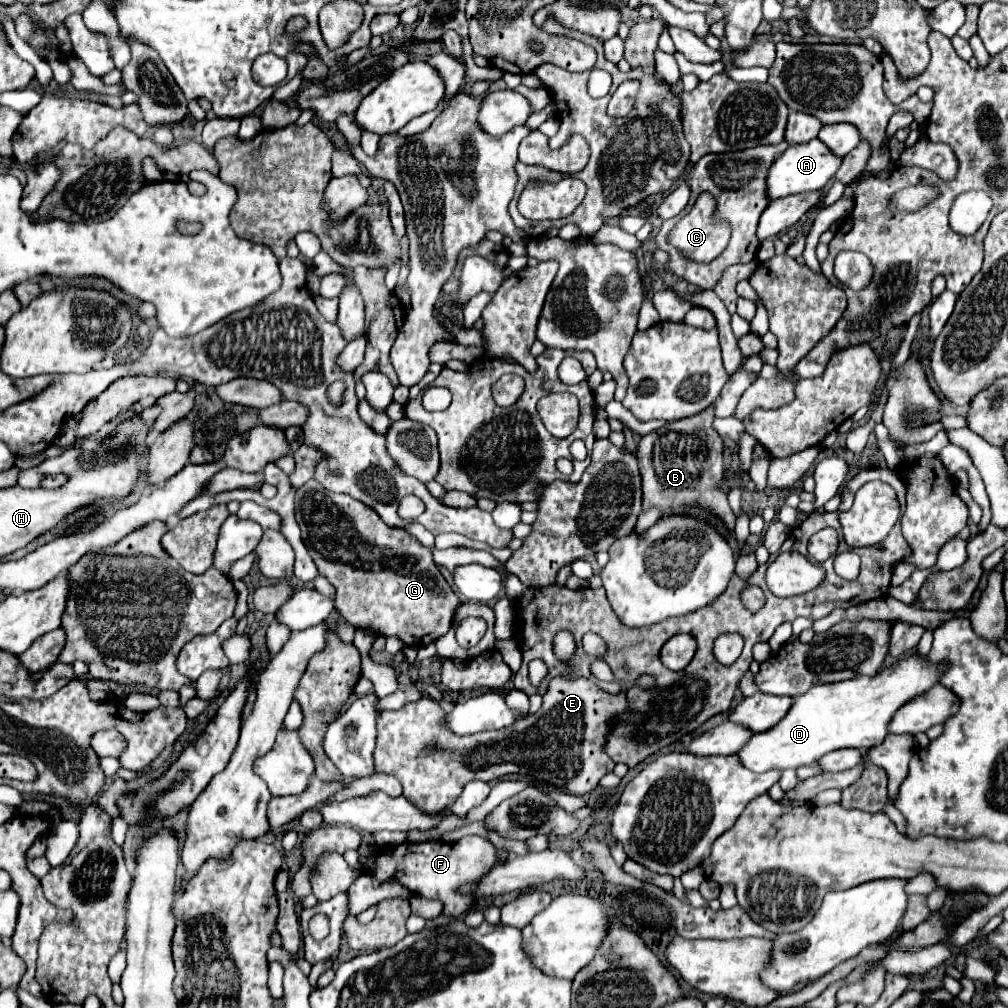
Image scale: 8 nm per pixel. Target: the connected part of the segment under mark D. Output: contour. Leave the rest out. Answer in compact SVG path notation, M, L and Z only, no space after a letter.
M907 656L881 668L873 678L855 676L845 682L813 686L809 692L793 698L793 704L781 722L765 732L753 734L735 754L751 772L769 772L787 768L797 770L839 748L869 750L885 740L891 716L907 700L937 684L943 672L941 666L929 664L927 658Z

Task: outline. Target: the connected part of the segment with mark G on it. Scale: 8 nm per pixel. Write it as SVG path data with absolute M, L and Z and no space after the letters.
M319 482L297 488L295 518L319 574L337 590L339 614L355 628L397 636L407 646L431 644L451 628L459 598L441 576L431 550L419 540L387 526L359 500L327 492Z

